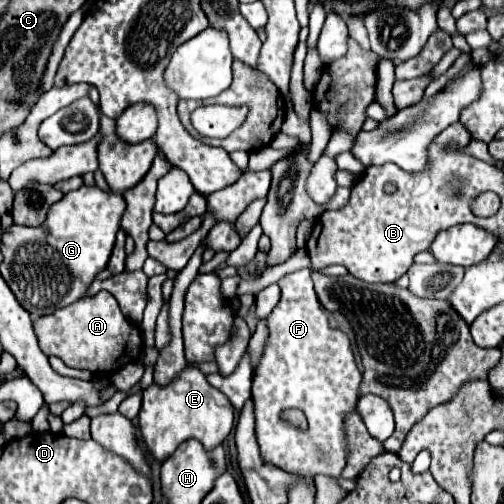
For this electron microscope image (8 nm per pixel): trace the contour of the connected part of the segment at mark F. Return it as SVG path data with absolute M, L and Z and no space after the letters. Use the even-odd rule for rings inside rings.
M300 269L290 275L284 275L278 285L282 289L282 297L274 311L268 315L268 341L264 345L264 353L254 369L252 377L252 401L256 415L256 437L260 445L262 459L278 465L288 473L300 475L340 475L346 465L346 443L344 443L344 417L356 407L358 401L358 385L362 373L356 367L350 339L342 331L334 331L328 327L328 319L316 299L310 269ZM284 409L302 409L308 419L308 429L298 431L294 425L284 421L280 413Z

